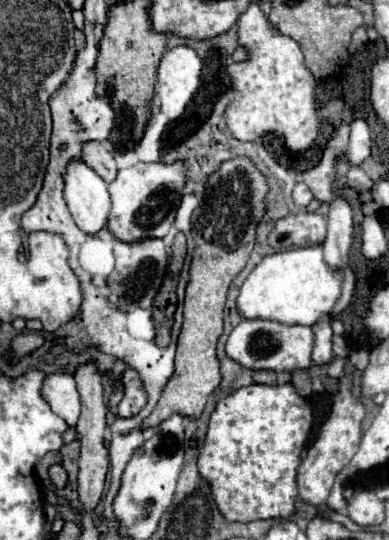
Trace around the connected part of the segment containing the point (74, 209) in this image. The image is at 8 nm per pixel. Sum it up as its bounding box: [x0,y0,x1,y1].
[63,160,111,234]

